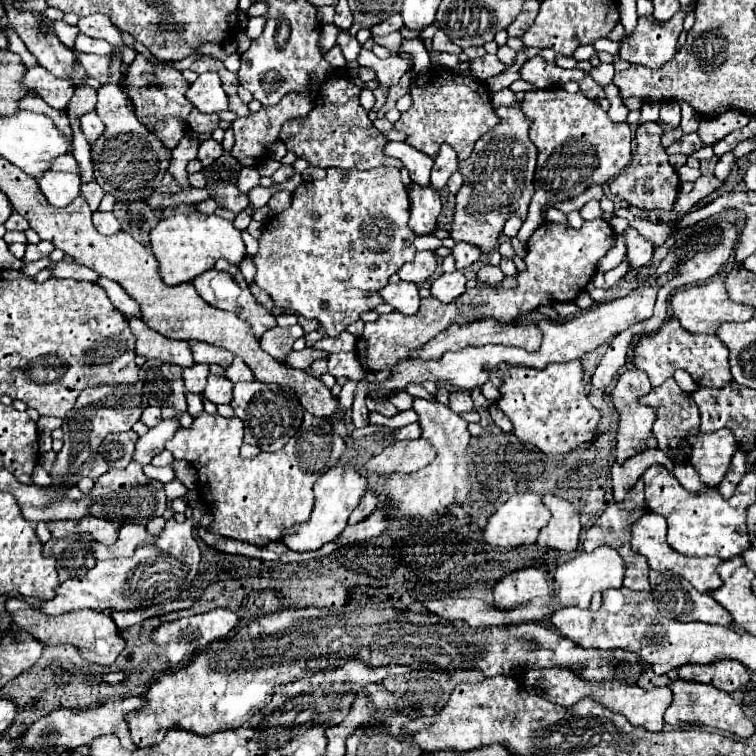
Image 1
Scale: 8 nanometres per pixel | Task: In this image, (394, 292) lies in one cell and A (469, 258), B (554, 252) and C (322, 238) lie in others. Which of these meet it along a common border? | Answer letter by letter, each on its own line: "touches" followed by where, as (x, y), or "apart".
A: apart
B: touches (409, 314)
C: touches (379, 294)

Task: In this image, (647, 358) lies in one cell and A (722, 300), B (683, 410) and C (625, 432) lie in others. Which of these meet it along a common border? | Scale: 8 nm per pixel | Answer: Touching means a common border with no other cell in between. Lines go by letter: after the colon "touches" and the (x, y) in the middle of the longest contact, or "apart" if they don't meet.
A: touches (690, 331)
B: touches (663, 382)
C: touches (646, 374)

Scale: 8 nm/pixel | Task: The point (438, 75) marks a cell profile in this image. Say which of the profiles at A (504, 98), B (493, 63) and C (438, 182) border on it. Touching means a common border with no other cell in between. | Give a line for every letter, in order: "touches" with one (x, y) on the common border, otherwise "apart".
A: touches (490, 101)
B: touches (477, 78)
C: touches (451, 147)

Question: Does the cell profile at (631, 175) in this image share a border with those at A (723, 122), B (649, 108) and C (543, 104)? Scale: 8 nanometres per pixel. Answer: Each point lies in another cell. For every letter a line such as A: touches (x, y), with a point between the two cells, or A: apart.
A: apart
B: touches (649, 121)
C: touches (629, 160)

